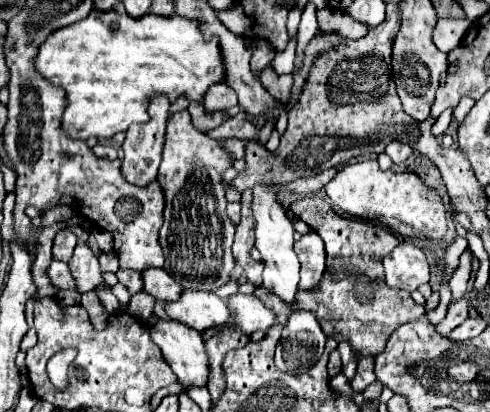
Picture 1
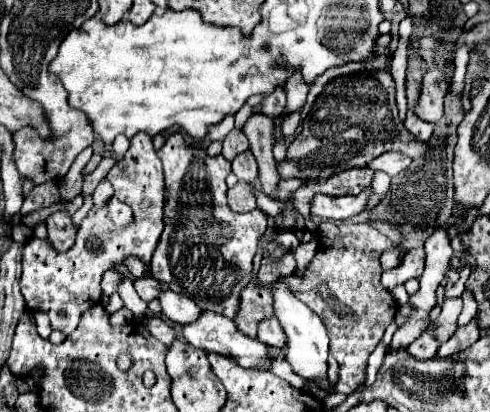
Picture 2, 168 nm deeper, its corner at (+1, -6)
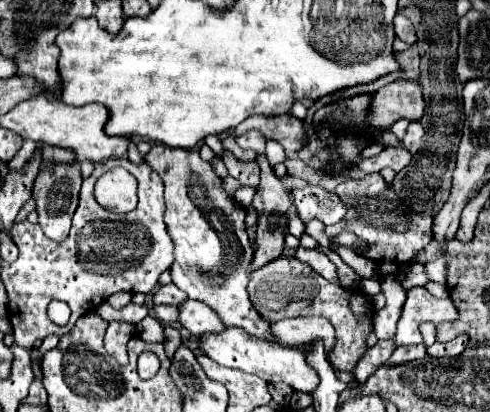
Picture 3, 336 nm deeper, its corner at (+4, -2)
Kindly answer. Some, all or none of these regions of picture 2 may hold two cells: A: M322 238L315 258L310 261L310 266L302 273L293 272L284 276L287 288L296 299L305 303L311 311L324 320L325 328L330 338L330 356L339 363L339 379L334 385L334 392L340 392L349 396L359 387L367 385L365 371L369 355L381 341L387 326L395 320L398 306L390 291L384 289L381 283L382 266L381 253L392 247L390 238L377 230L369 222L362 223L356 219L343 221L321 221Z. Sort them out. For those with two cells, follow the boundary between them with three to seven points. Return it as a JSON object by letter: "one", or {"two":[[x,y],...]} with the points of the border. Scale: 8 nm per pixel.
{"A":"one"}

